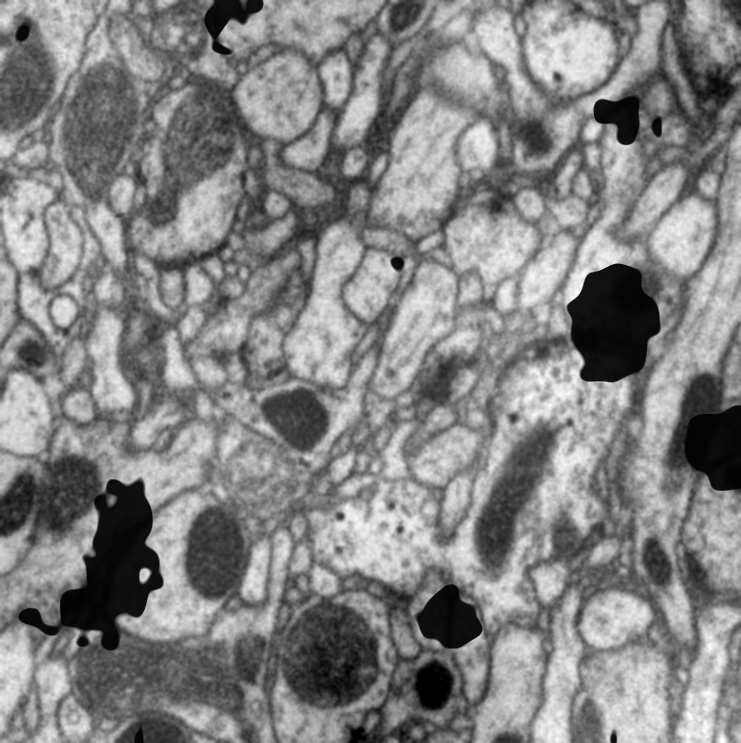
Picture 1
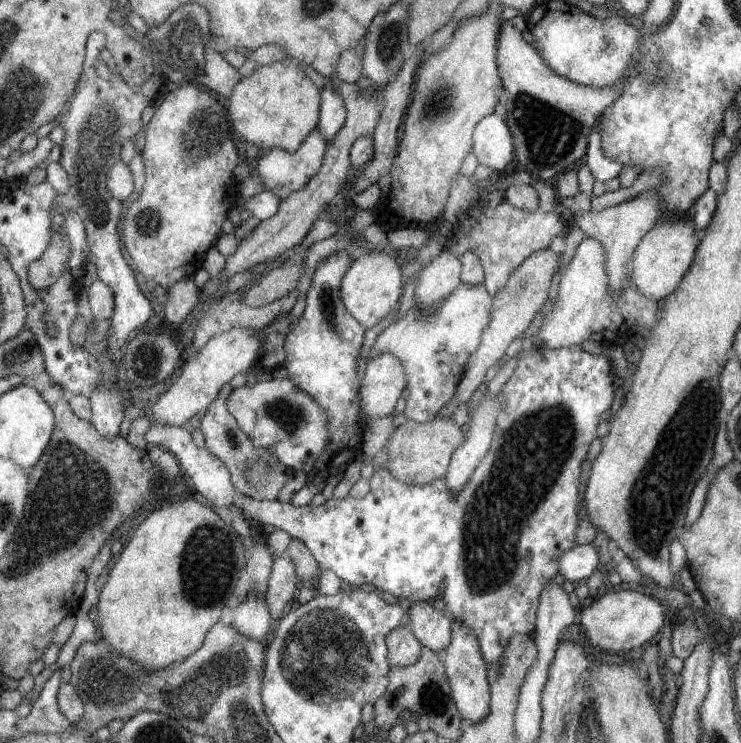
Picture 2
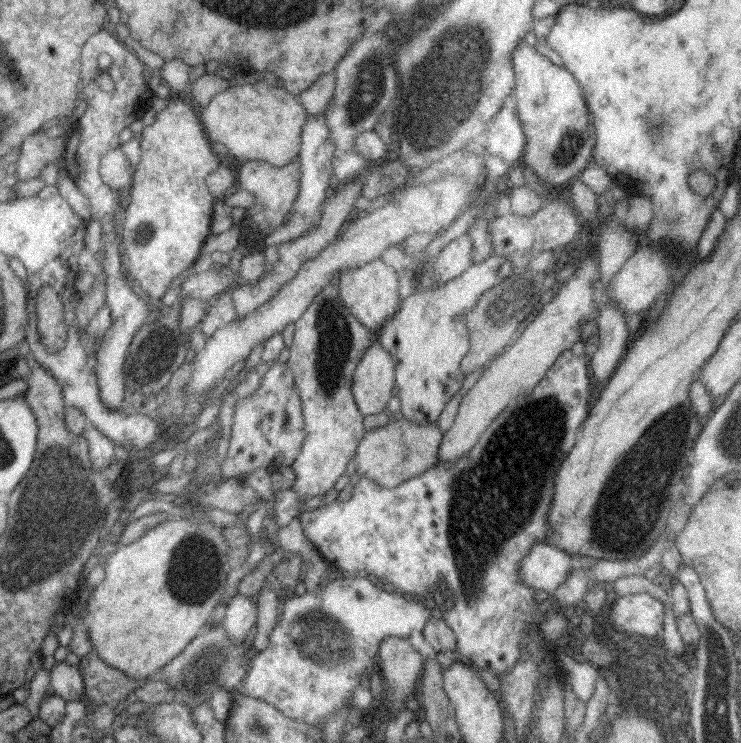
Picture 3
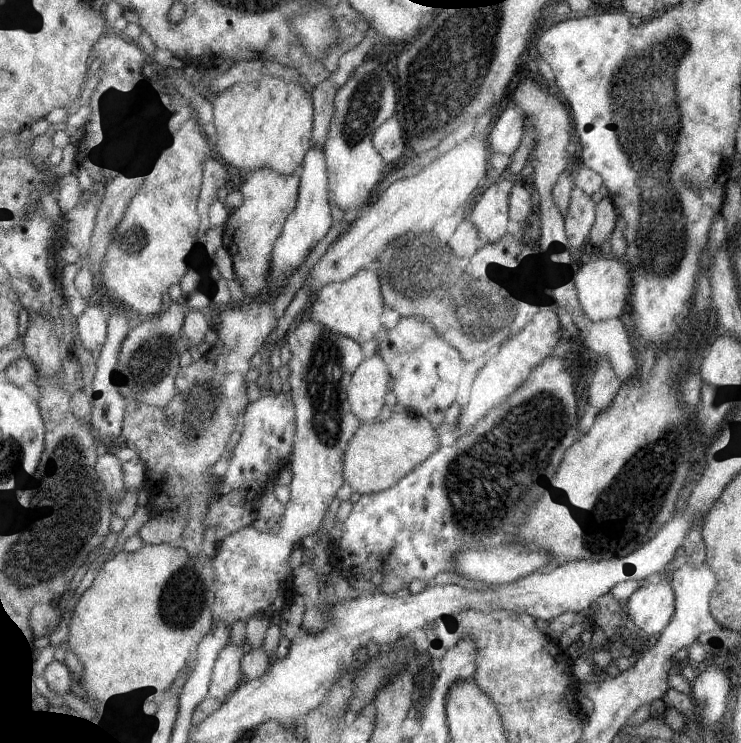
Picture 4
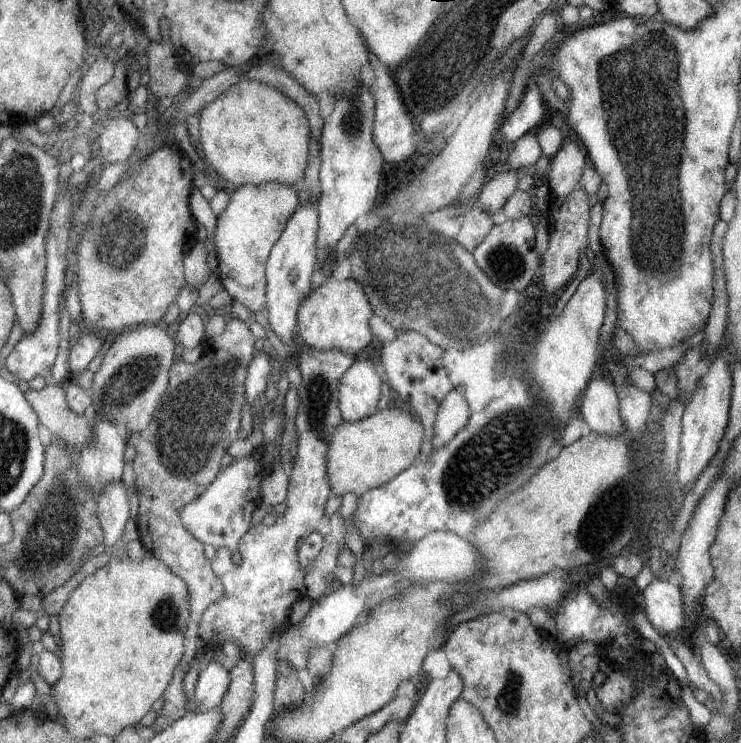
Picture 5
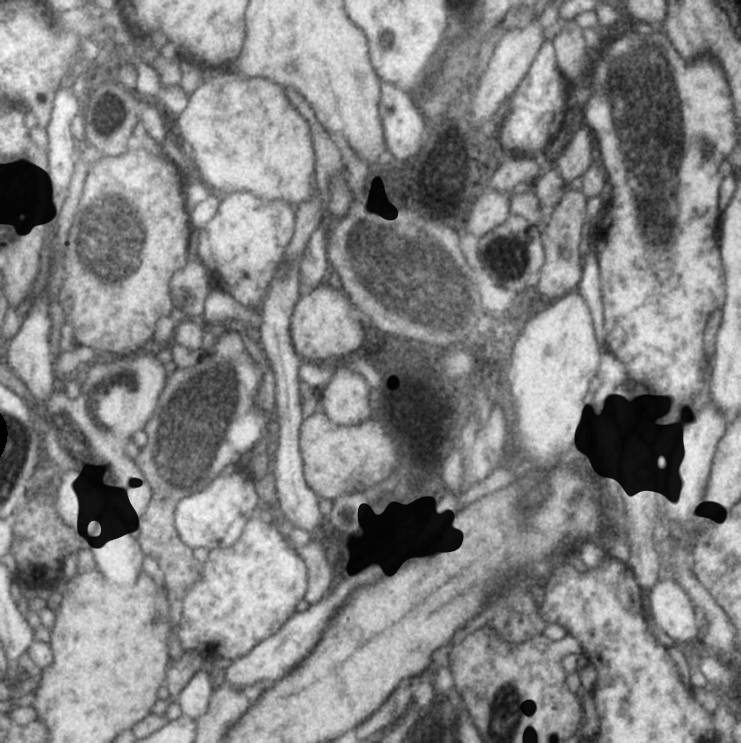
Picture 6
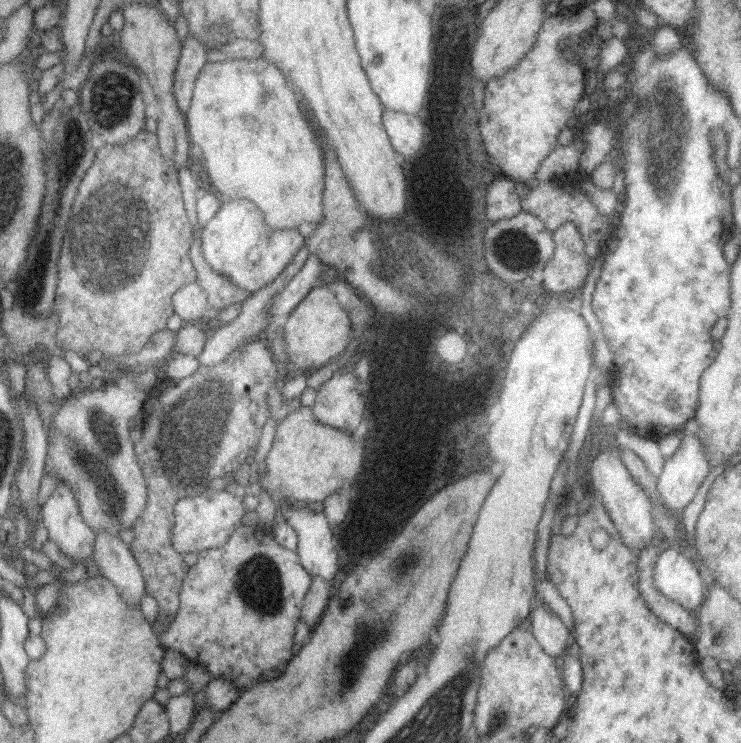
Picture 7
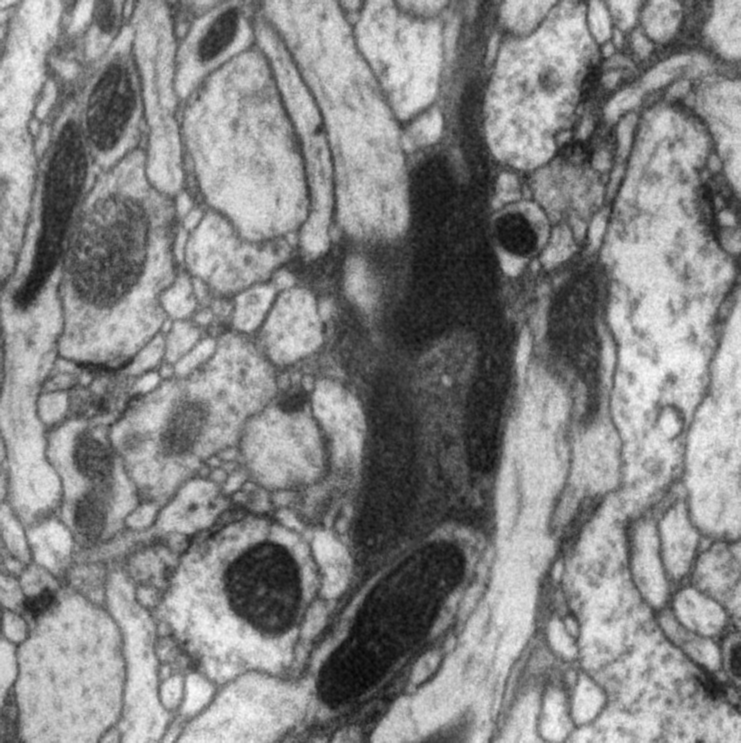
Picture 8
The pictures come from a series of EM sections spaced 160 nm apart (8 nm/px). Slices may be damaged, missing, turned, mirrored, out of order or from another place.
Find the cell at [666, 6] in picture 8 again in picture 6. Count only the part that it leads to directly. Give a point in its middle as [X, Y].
[647, 5]

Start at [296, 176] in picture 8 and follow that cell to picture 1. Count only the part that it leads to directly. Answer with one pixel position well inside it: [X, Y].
[280, 99]

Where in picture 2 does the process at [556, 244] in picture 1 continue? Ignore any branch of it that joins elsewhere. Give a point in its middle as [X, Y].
[524, 294]

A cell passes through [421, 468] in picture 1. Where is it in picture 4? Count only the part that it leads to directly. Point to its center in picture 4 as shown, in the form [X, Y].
[381, 453]

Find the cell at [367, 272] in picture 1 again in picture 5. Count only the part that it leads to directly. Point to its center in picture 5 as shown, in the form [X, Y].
[334, 318]

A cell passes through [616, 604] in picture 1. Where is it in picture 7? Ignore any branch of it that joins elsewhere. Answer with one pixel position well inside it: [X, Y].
[675, 577]

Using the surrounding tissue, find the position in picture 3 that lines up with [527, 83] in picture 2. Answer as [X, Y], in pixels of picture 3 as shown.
[533, 81]

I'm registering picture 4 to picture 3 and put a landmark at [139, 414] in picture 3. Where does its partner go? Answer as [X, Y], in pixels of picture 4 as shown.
[145, 408]

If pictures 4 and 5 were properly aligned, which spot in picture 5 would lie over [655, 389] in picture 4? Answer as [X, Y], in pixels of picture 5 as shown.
[655, 389]

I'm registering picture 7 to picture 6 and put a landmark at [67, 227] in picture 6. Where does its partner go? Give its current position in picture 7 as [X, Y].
[71, 226]

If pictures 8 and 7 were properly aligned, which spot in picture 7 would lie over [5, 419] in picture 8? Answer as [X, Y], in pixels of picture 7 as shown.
[23, 416]

